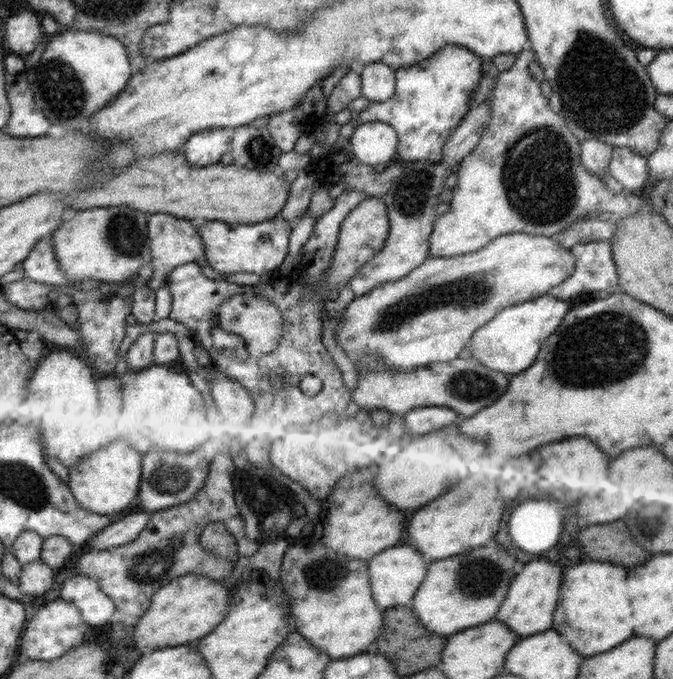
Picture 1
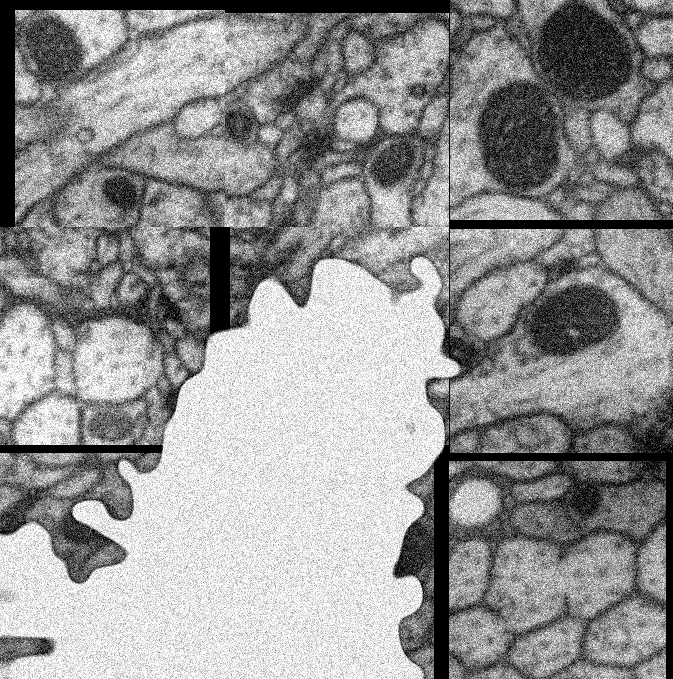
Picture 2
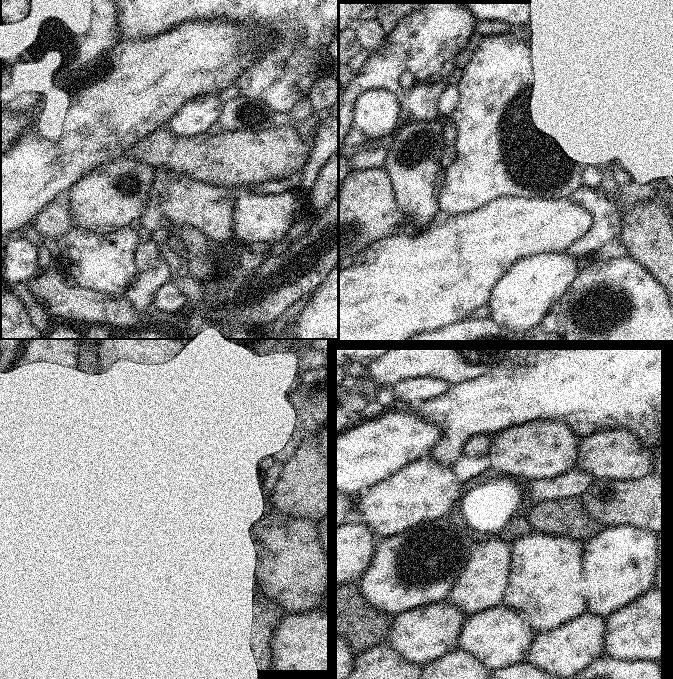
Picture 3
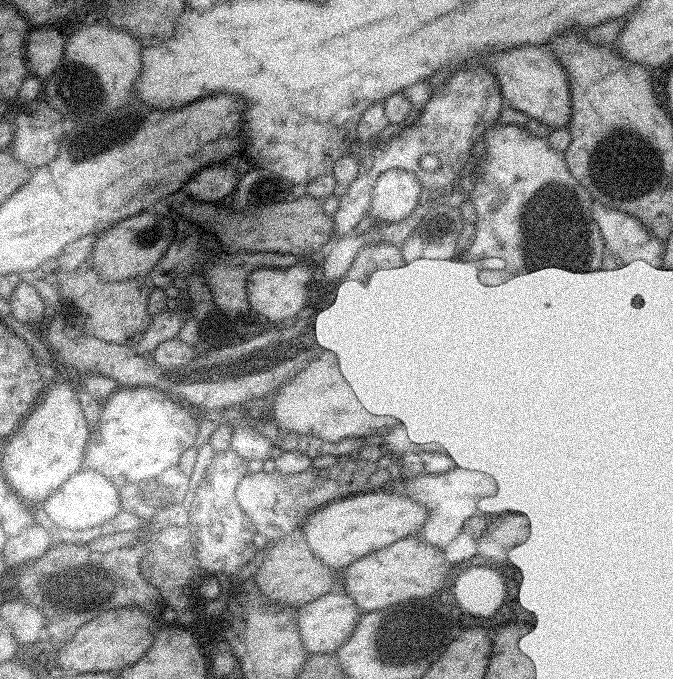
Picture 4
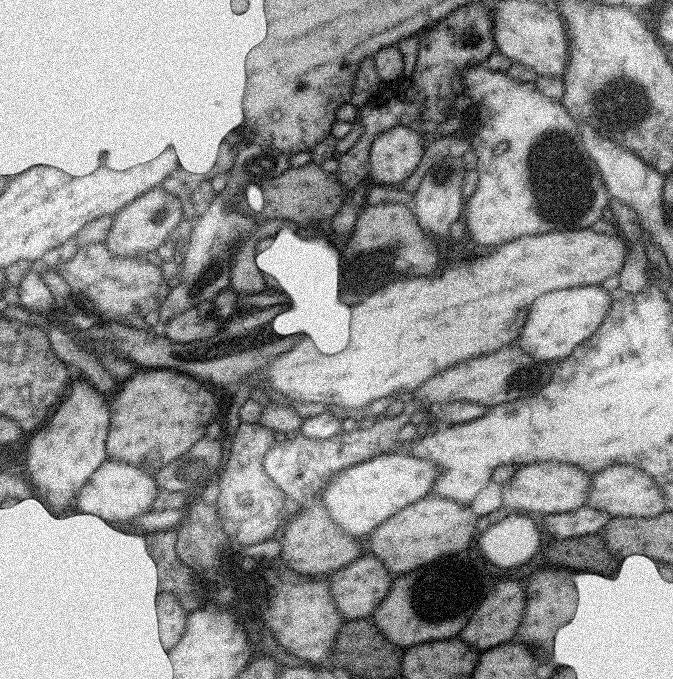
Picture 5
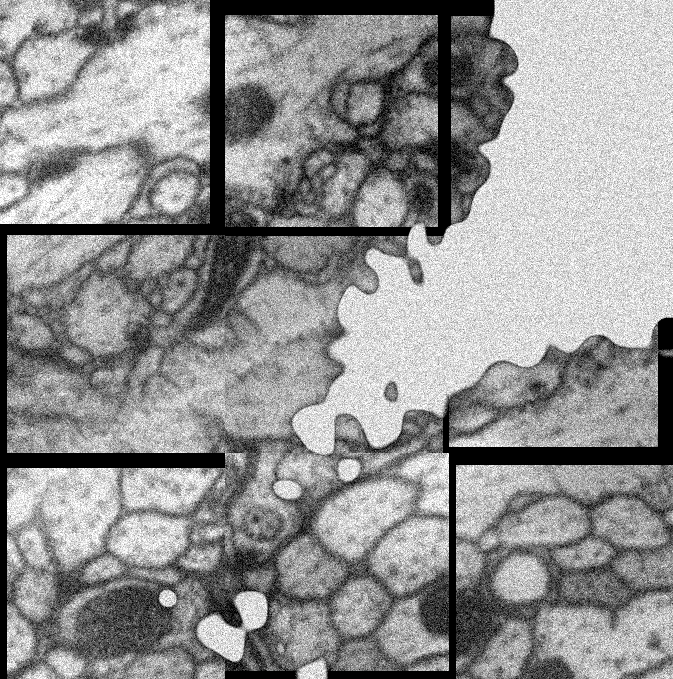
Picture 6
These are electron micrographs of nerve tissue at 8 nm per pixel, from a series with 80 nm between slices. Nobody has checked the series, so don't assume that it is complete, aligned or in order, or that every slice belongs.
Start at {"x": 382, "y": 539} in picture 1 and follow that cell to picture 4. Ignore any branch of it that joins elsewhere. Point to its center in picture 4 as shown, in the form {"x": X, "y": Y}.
{"x": 289, "y": 574}

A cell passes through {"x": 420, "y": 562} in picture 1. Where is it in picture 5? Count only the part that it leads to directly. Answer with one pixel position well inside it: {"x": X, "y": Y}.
{"x": 358, "y": 589}

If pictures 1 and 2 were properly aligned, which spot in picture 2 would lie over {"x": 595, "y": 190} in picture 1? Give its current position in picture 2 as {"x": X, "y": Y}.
{"x": 573, "y": 152}

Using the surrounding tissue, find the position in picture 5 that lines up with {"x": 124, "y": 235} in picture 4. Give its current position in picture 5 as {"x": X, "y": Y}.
{"x": 126, "y": 219}

